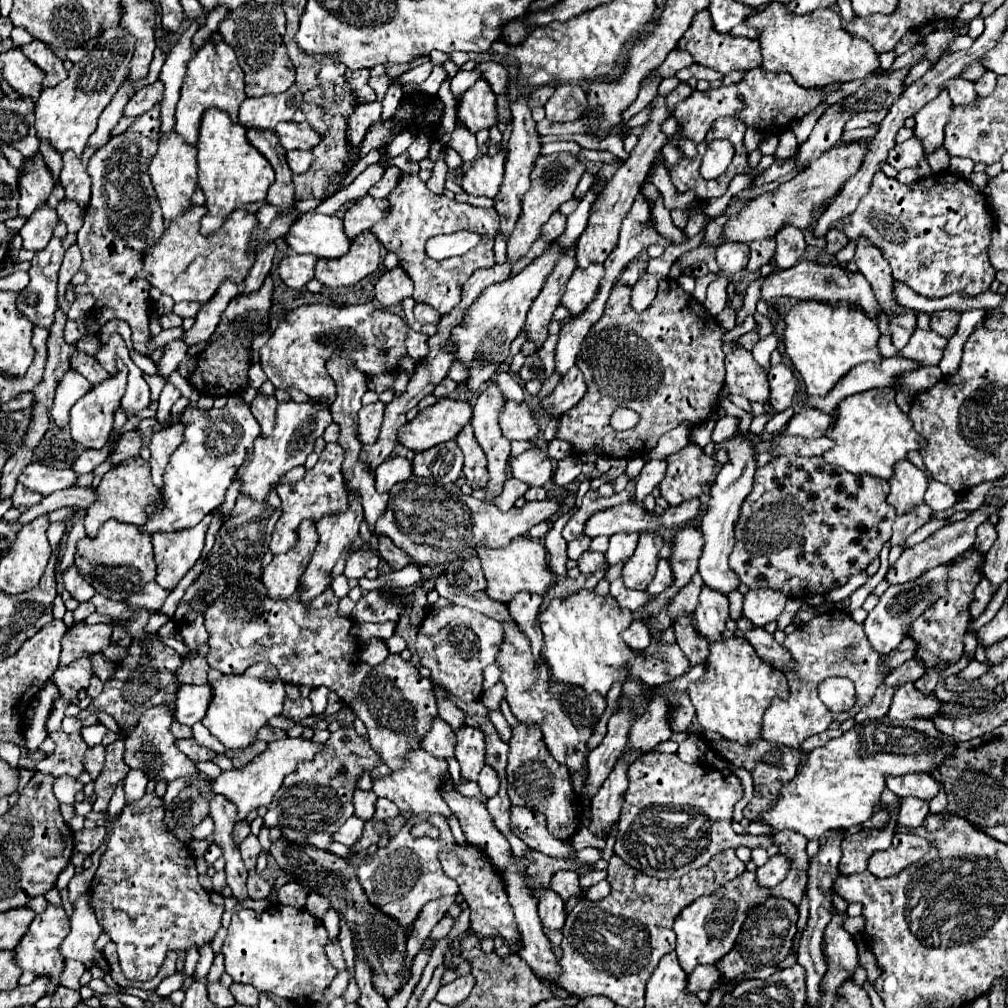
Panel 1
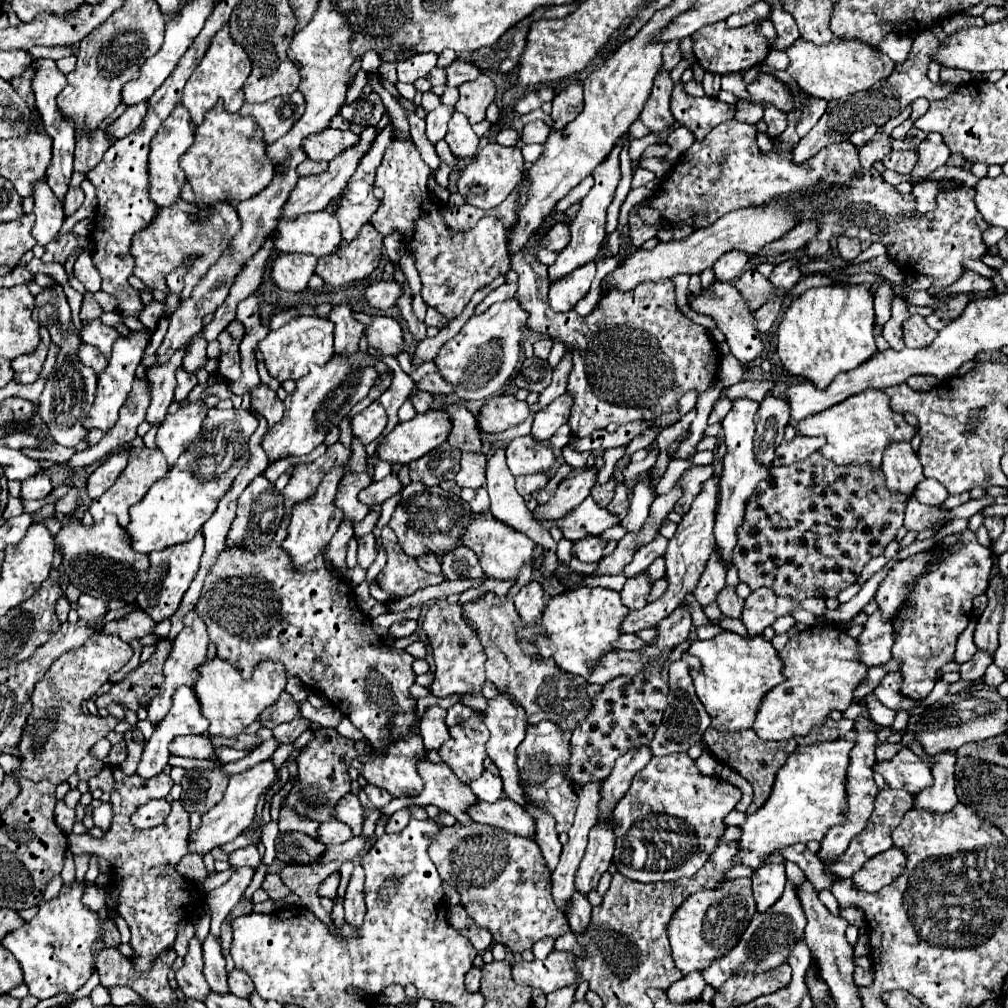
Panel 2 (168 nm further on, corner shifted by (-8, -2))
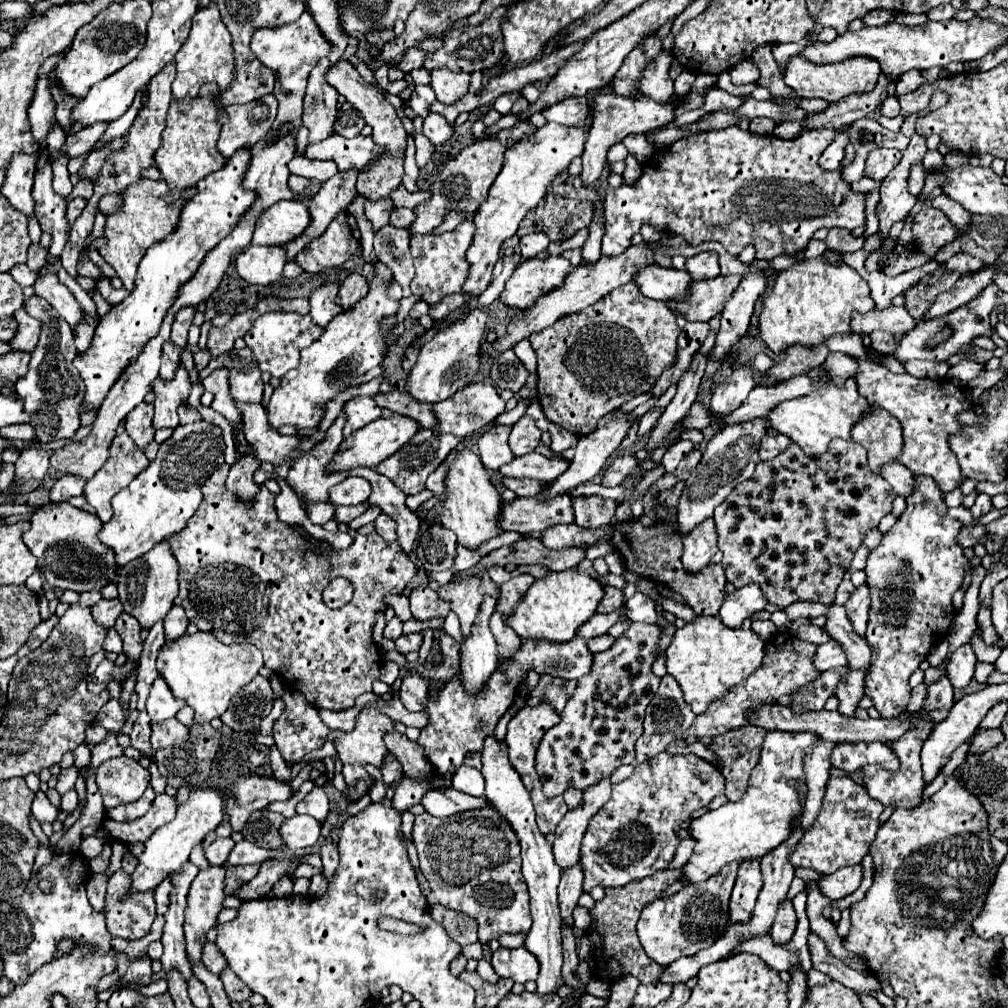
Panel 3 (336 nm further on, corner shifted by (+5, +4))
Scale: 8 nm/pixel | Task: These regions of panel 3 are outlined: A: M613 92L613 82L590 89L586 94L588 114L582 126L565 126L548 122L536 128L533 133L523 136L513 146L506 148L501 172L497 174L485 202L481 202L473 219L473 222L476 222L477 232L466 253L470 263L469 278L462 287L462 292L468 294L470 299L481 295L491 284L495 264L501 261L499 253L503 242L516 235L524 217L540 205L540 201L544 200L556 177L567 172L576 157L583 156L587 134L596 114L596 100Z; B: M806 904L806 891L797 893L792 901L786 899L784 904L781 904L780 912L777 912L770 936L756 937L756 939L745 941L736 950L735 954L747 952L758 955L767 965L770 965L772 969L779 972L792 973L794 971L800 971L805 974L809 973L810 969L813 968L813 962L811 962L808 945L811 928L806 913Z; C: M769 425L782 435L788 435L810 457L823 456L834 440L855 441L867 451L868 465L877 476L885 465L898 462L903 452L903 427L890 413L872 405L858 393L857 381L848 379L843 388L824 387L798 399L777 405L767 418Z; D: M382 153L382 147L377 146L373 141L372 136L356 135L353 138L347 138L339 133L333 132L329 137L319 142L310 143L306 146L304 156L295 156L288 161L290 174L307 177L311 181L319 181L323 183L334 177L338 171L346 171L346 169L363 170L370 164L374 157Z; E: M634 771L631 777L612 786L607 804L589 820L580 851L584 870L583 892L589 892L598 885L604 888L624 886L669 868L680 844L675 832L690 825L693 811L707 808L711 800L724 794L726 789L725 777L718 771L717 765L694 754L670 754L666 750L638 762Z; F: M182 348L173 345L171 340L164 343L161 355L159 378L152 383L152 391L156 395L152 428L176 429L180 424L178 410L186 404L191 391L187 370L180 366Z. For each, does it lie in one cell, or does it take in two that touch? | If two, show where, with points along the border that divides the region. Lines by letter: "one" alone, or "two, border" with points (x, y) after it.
A: one
B: two, border (792, 901), (792, 907), (797, 914), (792, 936), (785, 944), (777, 944), (770, 935)
C: two, border (871, 404), (871, 409), (852, 427), (852, 439)
D: two, border (303, 156), (332, 160), (339, 170)
E: one
F: two, border (180, 366), (170, 380), (165, 381), (159, 378)

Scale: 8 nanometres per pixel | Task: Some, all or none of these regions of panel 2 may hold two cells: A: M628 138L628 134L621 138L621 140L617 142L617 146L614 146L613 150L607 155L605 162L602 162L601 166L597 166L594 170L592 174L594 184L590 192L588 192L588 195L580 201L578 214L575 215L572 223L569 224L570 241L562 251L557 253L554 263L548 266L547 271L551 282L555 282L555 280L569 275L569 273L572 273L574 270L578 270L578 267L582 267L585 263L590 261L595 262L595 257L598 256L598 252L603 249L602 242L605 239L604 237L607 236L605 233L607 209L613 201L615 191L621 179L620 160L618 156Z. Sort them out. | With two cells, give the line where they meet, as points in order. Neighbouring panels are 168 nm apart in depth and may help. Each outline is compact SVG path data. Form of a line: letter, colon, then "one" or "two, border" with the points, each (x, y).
A: one

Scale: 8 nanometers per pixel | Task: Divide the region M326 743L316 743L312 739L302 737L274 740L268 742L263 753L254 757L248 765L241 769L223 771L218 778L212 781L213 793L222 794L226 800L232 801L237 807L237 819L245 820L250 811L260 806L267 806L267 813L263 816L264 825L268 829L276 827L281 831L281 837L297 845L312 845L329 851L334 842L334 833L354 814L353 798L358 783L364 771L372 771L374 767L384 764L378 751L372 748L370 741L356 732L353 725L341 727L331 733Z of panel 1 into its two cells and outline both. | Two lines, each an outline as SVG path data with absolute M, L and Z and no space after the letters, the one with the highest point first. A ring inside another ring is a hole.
M353 725L334 731L327 740L324 750L313 761L299 764L294 773L286 776L273 801L267 805L263 818L265 827L280 829L281 837L286 841L329 851L330 845L335 843L335 830L353 817L355 809L351 798L358 789L362 773L384 764L384 760L372 748L370 741L356 732Z
M302 737L274 740L267 743L263 753L254 757L248 765L241 769L230 769L223 771L218 778L212 781L213 793L222 794L226 800L232 801L237 807L237 819L245 820L250 811L260 806L267 806L273 801L274 794L280 789L282 782L289 773L294 773L299 764L305 761L313 761L318 753L322 753L325 743L316 743L312 739L304 739Z

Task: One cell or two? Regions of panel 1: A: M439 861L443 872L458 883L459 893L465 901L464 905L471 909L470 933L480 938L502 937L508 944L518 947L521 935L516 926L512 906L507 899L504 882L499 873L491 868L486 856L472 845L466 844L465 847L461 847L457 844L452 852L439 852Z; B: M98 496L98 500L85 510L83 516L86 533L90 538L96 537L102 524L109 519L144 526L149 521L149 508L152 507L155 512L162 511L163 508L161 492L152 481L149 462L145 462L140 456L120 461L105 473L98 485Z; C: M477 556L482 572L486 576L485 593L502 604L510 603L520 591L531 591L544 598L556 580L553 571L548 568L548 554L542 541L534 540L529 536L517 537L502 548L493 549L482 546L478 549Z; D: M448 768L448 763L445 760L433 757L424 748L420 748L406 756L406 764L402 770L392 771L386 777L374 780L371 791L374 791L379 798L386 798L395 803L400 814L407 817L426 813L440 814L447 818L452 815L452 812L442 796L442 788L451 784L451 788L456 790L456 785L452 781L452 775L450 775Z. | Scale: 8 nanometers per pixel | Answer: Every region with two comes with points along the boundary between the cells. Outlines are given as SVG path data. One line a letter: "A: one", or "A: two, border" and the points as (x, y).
A: one
B: one
C: one
D: one

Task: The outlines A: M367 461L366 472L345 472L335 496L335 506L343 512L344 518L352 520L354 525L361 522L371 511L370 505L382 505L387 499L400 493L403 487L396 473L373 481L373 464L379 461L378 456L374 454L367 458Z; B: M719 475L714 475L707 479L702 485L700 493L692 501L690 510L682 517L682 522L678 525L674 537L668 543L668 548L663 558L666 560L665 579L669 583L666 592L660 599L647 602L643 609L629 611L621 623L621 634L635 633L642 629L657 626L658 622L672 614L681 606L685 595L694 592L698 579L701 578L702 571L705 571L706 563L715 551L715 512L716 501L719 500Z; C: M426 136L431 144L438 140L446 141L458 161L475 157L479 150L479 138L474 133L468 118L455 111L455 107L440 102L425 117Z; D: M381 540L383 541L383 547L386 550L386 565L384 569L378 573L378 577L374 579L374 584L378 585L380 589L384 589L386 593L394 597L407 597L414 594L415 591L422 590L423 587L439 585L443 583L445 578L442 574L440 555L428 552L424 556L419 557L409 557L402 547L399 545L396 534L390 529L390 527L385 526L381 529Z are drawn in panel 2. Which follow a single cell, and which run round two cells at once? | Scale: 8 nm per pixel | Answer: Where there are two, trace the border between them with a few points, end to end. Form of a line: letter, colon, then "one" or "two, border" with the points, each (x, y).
A: two, border (373, 481), (357, 496), (368, 507)
B: one
C: two, border (454, 109), (447, 122), (443, 139)
D: two, border (415, 558), (415, 561), (423, 570), (442, 575)

